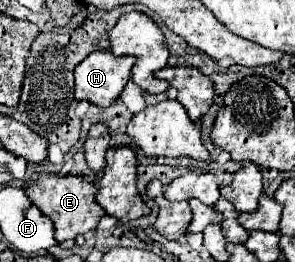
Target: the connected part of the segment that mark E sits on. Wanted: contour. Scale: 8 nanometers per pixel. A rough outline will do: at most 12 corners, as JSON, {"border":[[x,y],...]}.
{"border":[[41,174],[25,186],[55,240],[95,230],[105,210],[81,176]]}

